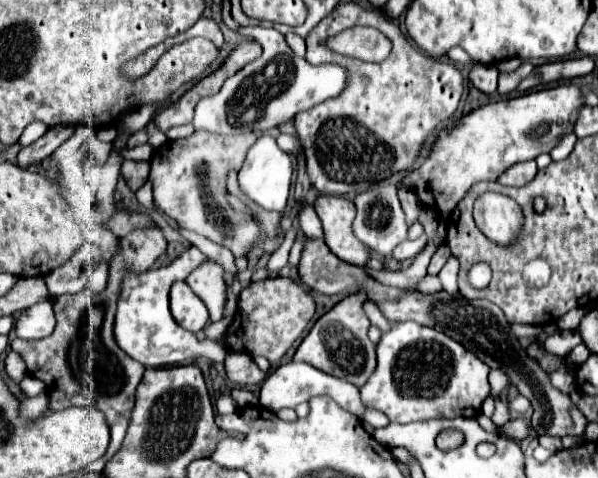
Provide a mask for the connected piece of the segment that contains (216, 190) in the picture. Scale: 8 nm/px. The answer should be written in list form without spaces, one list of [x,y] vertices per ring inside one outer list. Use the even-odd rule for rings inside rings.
[[[193,133],[191,137],[167,141],[151,157],[149,179],[153,183],[153,199],[165,215],[177,221],[179,227],[195,231],[217,245],[233,251],[235,257],[247,257],[261,237],[261,229],[255,219],[235,211],[227,201],[227,175],[243,165],[247,145],[243,149],[223,147],[221,135]],[[231,151],[231,153],[229,153]],[[159,153],[159,155],[157,155]]]

